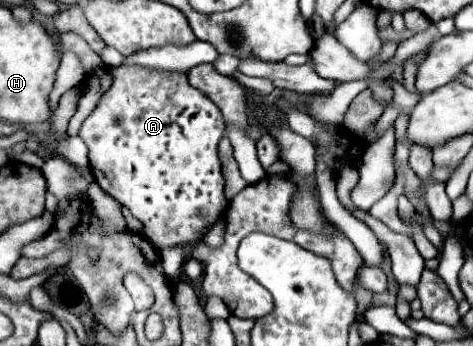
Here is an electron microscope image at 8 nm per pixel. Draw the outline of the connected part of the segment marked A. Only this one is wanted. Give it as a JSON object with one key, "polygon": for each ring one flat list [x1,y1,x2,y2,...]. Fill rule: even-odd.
{"polygon":[[110,67,110,73,112,73,112,87,100,97,98,101,98,107,86,117,86,121,82,123,82,129,80,129,80,137,84,139,84,143,88,145,90,153,90,169,92,169,92,175,96,179,96,183,110,195,114,197,118,203,126,205,130,209,130,213,144,225,142,233,144,237,156,247,156,249,162,249,162,247,168,247,168,245,188,245,188,243,194,243,198,237,200,237,200,231,206,229,208,225,216,223,220,213,224,211,226,207,226,197,224,197,224,177,222,177,222,163,218,159,218,143,224,135,224,119,222,119,222,113,220,109,204,95,200,93,198,89,194,89,186,75,180,75,180,73,156,73,156,71,146,71,142,67]]}

